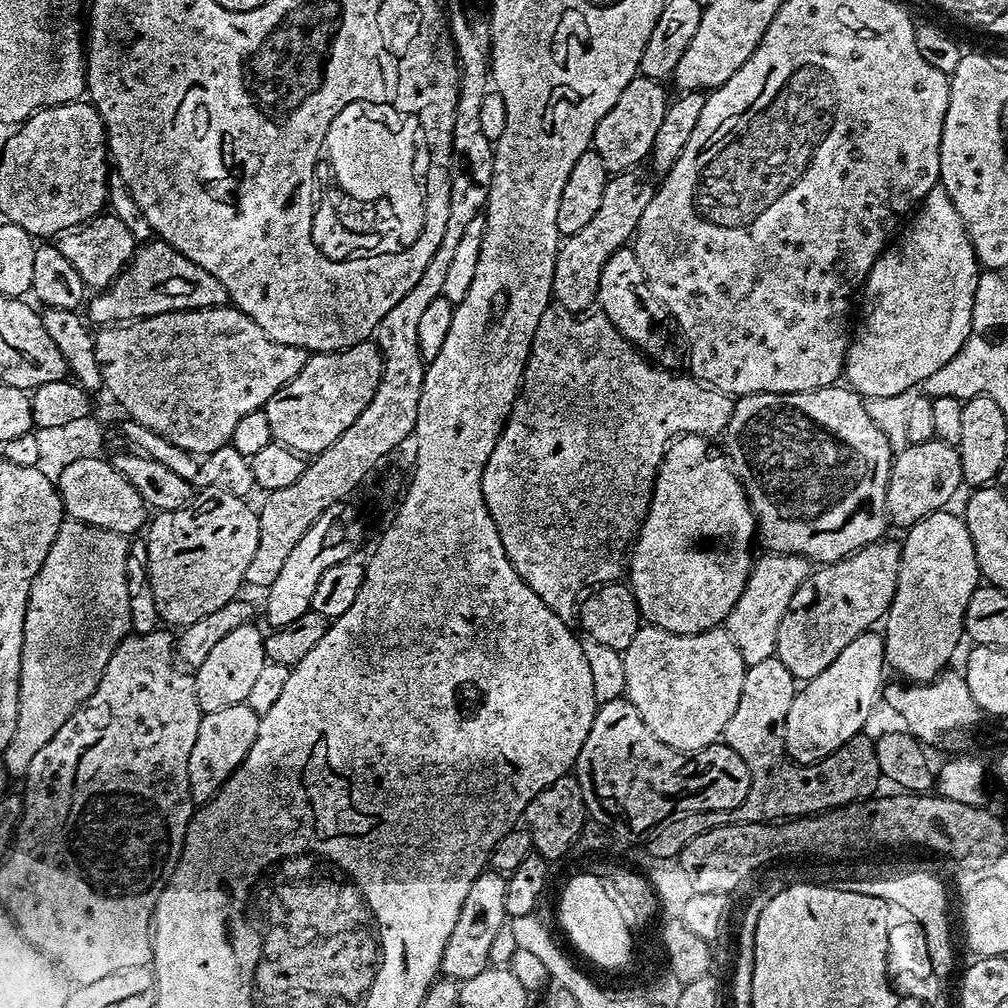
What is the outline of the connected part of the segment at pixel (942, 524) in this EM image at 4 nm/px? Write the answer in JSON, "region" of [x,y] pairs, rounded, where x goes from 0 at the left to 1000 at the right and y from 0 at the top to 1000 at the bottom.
{"region":[[[934,506],[923,510],[919,514],[915,514],[910,520],[904,521],[900,525],[901,528],[895,535],[893,540],[893,564],[891,565],[891,581],[889,582],[889,588],[885,594],[885,600],[881,602],[881,610],[875,619],[875,630],[877,632],[877,657],[882,664],[885,663],[890,667],[893,672],[901,677],[920,677],[928,675],[934,667],[938,666],[941,662],[940,659],[944,655],[944,650],[948,647],[948,642],[952,639],[952,631],[957,630],[956,625],[956,610],[958,609],[958,601],[962,597],[962,589],[966,589],[968,583],[973,582],[974,572],[972,569],[972,563],[968,557],[968,547],[966,546],[966,538],[964,537],[964,531],[962,526],[958,522],[955,511],[944,509],[944,506]]]}

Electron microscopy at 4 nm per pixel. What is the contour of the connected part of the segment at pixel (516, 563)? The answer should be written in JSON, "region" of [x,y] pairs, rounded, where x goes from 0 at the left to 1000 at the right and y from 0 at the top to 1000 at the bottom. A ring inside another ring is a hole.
{"region":[[[545,308],[536,316],[536,322],[528,336],[524,360],[520,363],[519,391],[512,394],[512,400],[509,401],[508,409],[504,413],[504,420],[501,421],[490,442],[490,450],[486,450],[482,466],[478,470],[478,490],[482,494],[482,506],[486,506],[486,514],[490,514],[490,522],[494,526],[494,534],[498,534],[502,554],[506,554],[510,565],[519,573],[522,581],[526,581],[526,585],[530,585],[530,589],[534,589],[534,593],[538,593],[538,597],[542,597],[542,601],[550,605],[550,609],[562,616],[566,616],[572,610],[573,596],[580,586],[579,582],[587,585],[594,580],[614,576],[620,570],[621,549],[631,529],[635,527],[639,511],[643,508],[651,467],[655,465],[663,441],[673,433],[697,426],[694,425],[697,421],[719,423],[724,419],[728,400],[727,394],[705,385],[685,371],[670,373],[670,368],[648,363],[642,356],[637,355],[636,350],[628,345],[619,336],[619,332],[597,312],[583,313],[587,312],[579,312],[572,315],[556,308]]]}

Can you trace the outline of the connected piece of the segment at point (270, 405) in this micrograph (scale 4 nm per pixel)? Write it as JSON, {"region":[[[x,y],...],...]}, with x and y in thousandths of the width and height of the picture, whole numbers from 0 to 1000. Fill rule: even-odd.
{"region":[[[368,336],[337,349],[307,352],[304,363],[296,367],[294,374],[262,400],[260,408],[268,419],[271,438],[303,454],[313,454],[344,425],[351,423],[355,411],[359,411],[371,395],[380,369],[381,355]]]}

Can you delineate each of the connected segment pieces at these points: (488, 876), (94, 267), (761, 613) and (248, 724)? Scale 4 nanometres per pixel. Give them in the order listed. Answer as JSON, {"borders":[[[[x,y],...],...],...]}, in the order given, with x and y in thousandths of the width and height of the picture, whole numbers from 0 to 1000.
{"borders":[[[[481,863],[466,879],[466,887],[462,887],[462,895],[458,895],[458,903],[454,907],[454,915],[450,917],[450,927],[446,927],[446,935],[438,946],[437,964],[445,972],[461,974],[478,966],[486,959],[485,948],[490,931],[502,917],[503,872],[491,863]]],[[[100,212],[85,222],[61,230],[55,235],[54,243],[62,250],[65,259],[73,264],[84,287],[102,288],[126,266],[127,259],[135,251],[137,240],[116,214]]],[[[779,548],[758,550],[755,556],[753,553],[747,559],[740,581],[720,616],[724,633],[728,633],[728,641],[732,641],[732,649],[736,649],[739,660],[760,657],[760,653],[769,651],[776,609],[780,609],[780,601],[784,601],[788,585],[800,577],[803,566],[804,558],[799,552]]],[[[245,696],[199,709],[196,732],[192,732],[192,744],[188,744],[187,761],[190,793],[195,799],[205,798],[217,786],[218,781],[234,767],[244,748],[248,748],[248,740],[252,740],[252,732],[256,732],[258,711],[255,706],[248,704]]]]}

